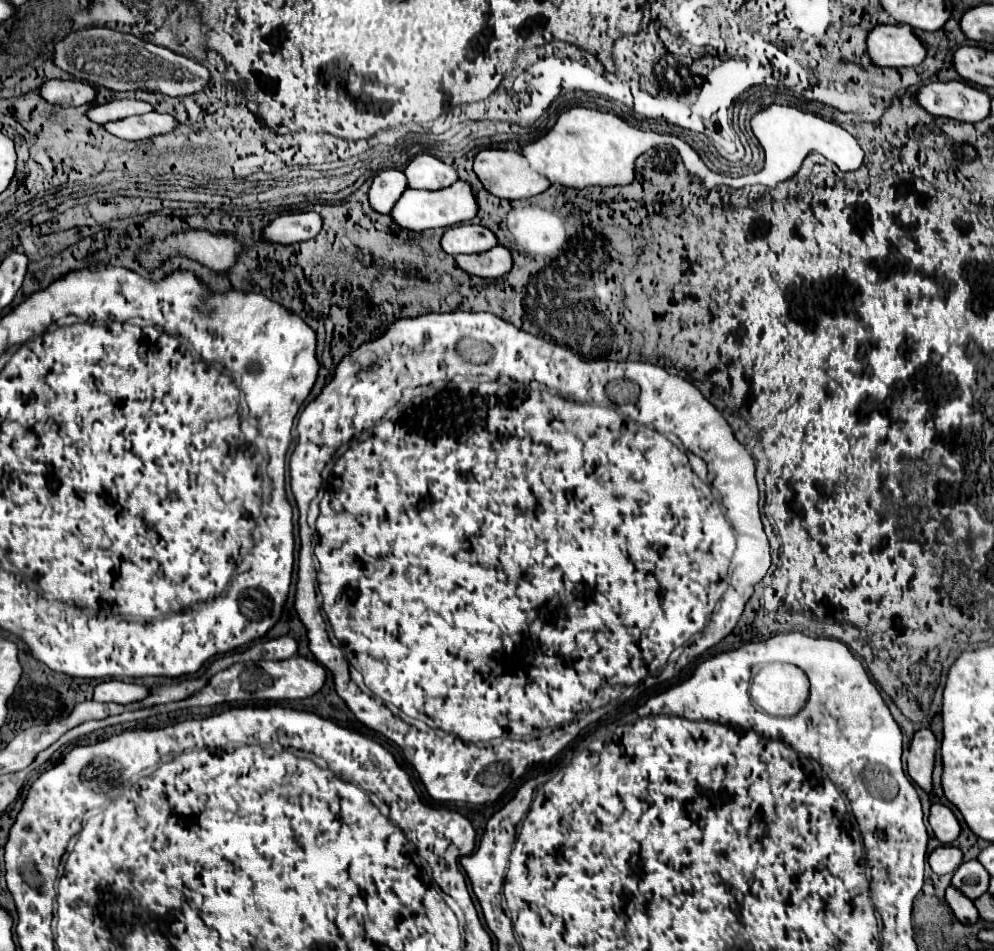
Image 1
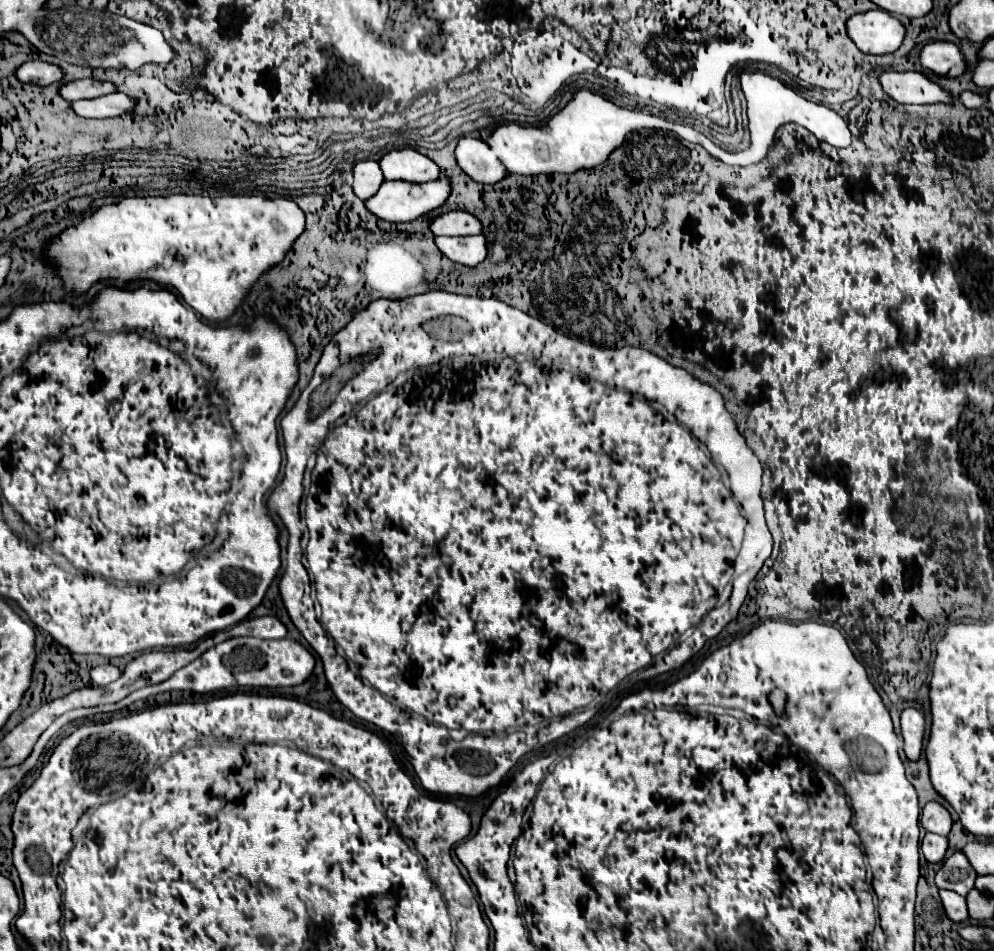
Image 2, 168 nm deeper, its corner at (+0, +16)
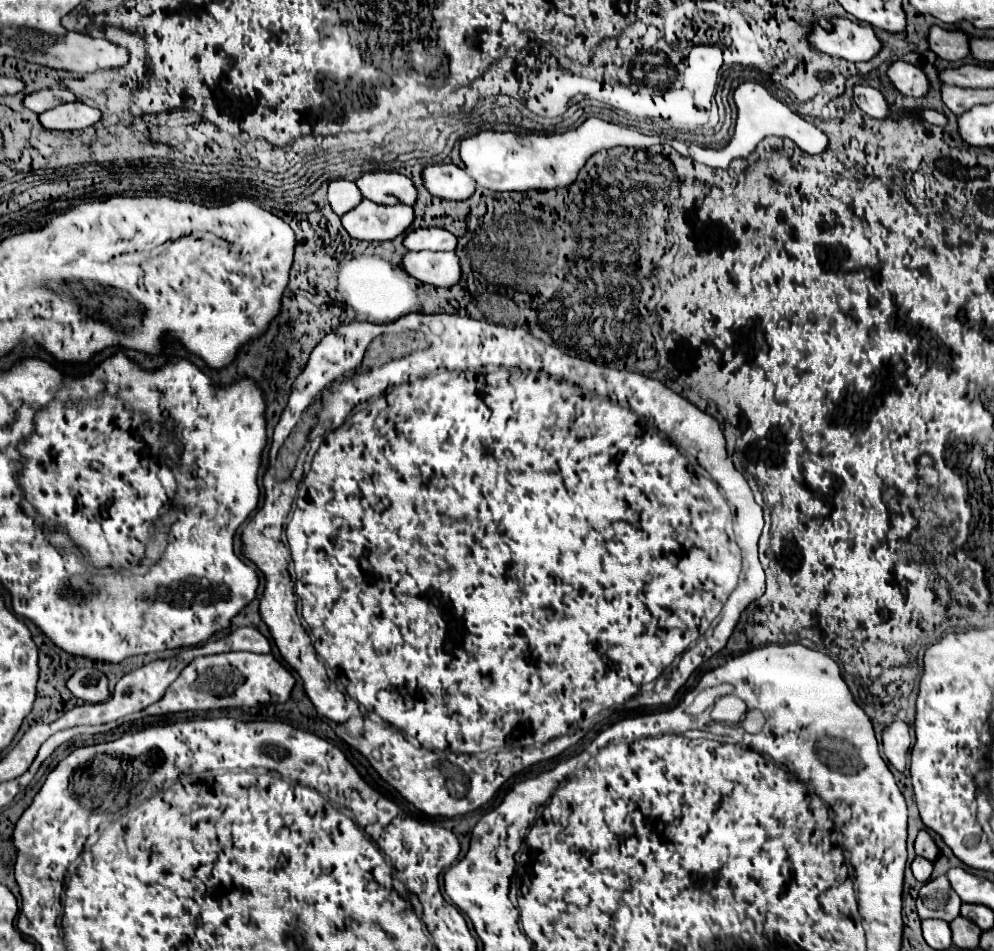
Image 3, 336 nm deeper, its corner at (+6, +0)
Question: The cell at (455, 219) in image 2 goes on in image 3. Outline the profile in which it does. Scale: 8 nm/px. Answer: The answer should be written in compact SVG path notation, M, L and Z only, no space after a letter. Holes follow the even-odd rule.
M418 228L406 234L404 246L408 250L456 250L458 240L444 228Z

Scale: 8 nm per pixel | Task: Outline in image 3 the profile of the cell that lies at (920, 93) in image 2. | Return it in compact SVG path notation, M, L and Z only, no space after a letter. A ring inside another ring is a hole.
M868 84L854 86L854 100L862 108L862 112L870 114L872 118L888 118L890 116L890 104L884 98L884 94Z

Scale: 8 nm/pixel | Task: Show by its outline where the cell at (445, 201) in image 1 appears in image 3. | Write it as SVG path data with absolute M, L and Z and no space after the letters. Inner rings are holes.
M362 200L352 212L342 216L342 226L356 240L384 242L404 234L414 222L414 208L408 204L374 204Z

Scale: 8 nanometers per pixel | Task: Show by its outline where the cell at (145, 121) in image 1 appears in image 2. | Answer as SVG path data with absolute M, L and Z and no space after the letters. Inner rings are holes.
M112 92L98 98L74 100L70 102L70 108L82 118L112 118L128 114L134 108L134 102L120 92Z

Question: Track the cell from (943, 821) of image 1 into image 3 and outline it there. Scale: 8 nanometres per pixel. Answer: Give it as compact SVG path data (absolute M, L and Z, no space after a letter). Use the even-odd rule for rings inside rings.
M920 830L916 836L916 854L924 856L928 860L936 860L938 858L938 846L934 842L934 838L930 836L928 830Z

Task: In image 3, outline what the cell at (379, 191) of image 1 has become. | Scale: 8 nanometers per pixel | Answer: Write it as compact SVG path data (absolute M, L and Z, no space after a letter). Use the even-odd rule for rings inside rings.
M332 180L328 186L328 200L332 210L338 216L344 216L352 208L356 208L364 198L360 194L360 188L350 180Z

